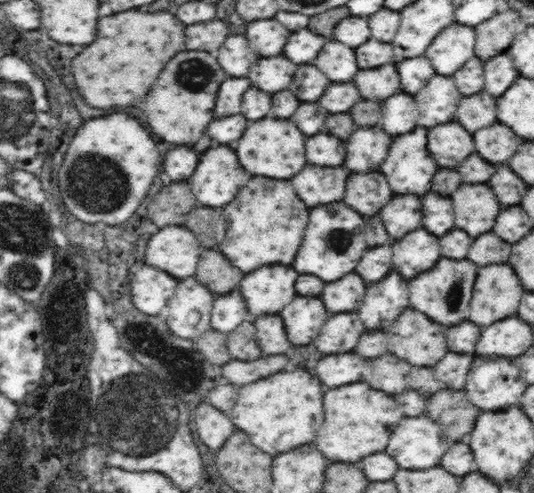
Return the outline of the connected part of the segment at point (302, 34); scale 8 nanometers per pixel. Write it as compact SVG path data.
M299 30L289 36L285 44L285 56L295 64L311 64L321 52L325 40L311 30Z

